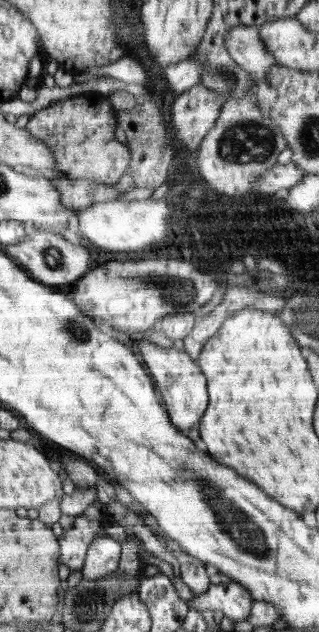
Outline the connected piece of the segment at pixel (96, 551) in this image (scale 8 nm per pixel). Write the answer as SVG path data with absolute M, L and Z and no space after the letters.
M102 532L95 542L88 548L82 568L83 578L96 581L115 573L121 562L122 543L114 541Z

